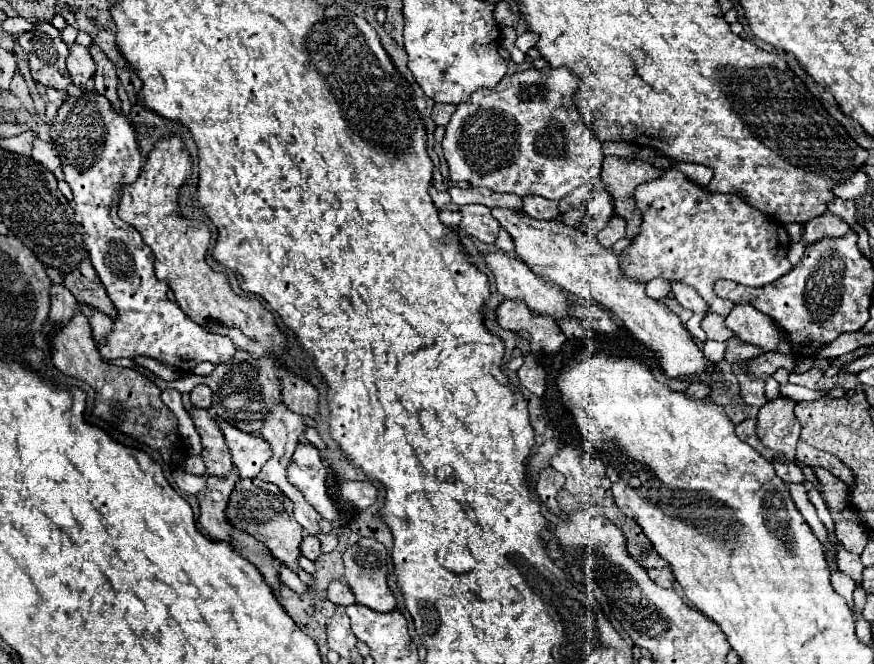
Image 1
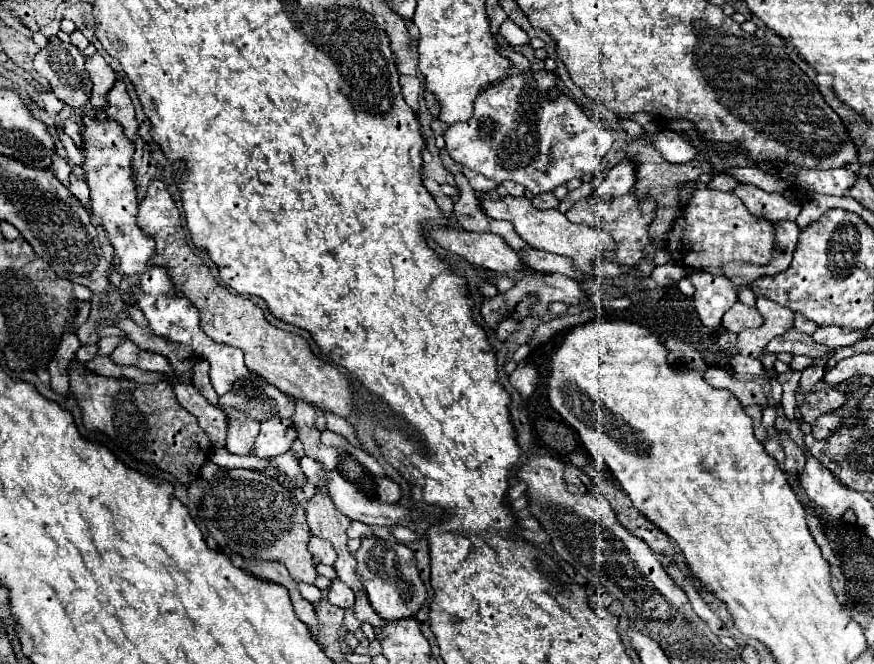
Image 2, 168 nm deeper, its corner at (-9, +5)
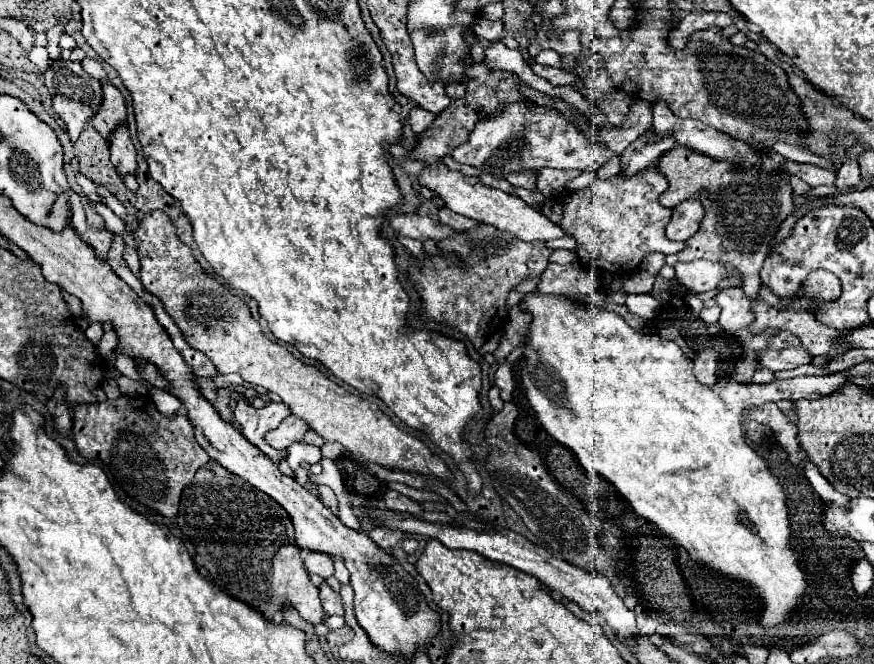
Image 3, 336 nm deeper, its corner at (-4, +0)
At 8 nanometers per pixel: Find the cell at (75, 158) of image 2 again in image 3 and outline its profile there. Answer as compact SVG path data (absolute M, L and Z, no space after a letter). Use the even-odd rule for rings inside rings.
M79 174L76 176L78 184L81 186L83 193L92 201L92 202L101 202L106 204L105 200L97 194L96 186L94 183L88 179L86 176Z

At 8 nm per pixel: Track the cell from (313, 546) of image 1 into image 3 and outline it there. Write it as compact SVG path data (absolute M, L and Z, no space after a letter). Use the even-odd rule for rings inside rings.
M308 553L304 557L304 567L308 573L316 573L320 575L322 579L328 579L334 575L334 561L330 559L330 555L324 555L324 553Z

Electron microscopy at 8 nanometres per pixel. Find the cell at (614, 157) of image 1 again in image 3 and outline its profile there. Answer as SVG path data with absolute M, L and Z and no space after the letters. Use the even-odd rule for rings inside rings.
M676 147L660 157L658 169L668 179L668 191L662 193L662 205L678 205L686 199L702 199L706 211L702 259L730 261L744 273L744 291L752 301L758 301L760 269L770 251L780 223L792 211L790 175L780 169L786 157L776 151L762 155L762 167L744 169L730 167L718 159L696 155L688 147Z

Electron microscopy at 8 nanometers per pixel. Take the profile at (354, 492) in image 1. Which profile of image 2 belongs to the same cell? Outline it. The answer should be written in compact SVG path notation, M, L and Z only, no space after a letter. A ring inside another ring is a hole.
M377 478L377 498L387 504L395 504L401 498L399 486L389 478Z

